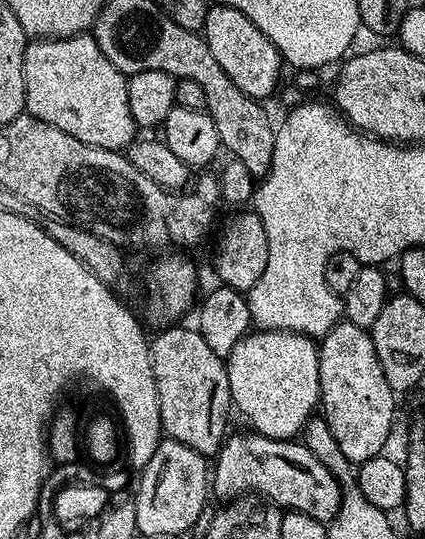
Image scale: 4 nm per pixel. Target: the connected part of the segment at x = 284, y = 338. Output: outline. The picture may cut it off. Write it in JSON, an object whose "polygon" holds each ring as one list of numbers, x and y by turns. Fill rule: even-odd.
{"polygon":[[253,330,226,356,235,410,252,422,255,434,295,440,320,407,319,364,317,340,293,331]]}

